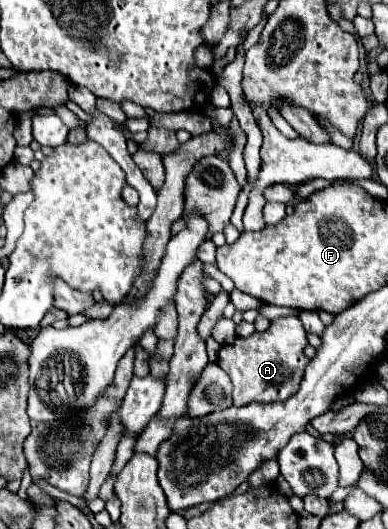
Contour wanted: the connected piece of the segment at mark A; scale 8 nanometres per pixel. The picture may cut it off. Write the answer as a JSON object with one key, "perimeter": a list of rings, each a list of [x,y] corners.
{"perimeter":[[[298,316],[276,318],[270,322],[266,332],[254,332],[248,338],[238,338],[234,344],[222,346],[218,366],[234,384],[234,406],[246,406],[250,402],[276,402],[296,394],[304,378],[304,368],[310,362],[304,354],[306,346],[306,332]]]}

